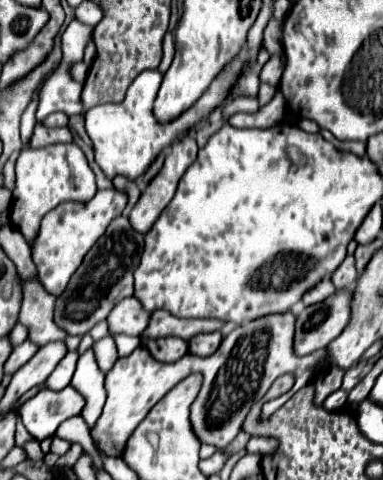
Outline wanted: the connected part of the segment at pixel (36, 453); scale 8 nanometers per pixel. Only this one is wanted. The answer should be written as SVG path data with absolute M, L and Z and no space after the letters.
M36 439L25 443L24 445L22 445L22 448L24 449L24 451L26 451L29 460L39 461L43 460L45 456L40 448L40 442Z

